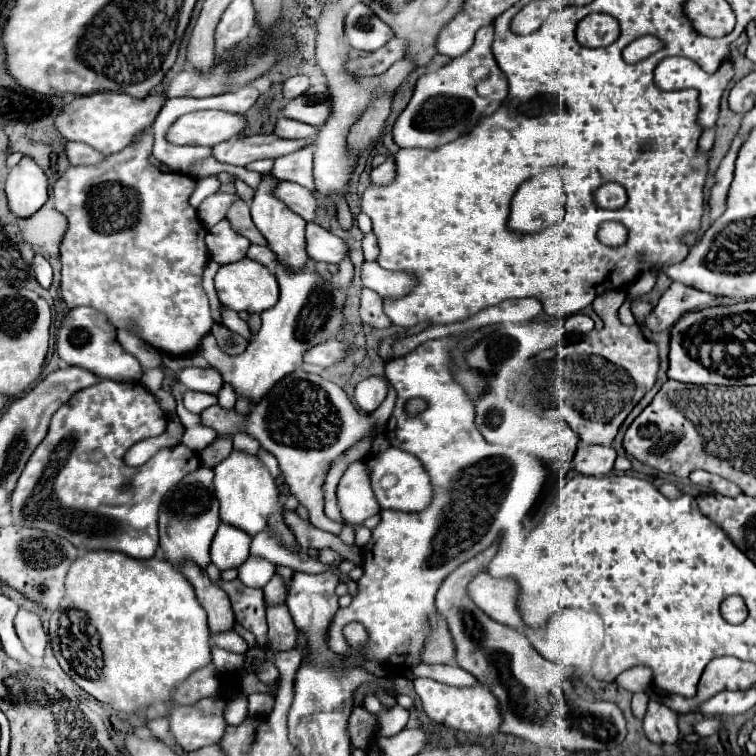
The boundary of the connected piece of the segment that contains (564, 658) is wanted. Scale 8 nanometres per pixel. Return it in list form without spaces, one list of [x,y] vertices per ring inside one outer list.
[[[566,608],[562,612],[556,612],[542,628],[530,628],[522,626],[520,632],[530,640],[530,644],[548,660],[560,662],[568,668],[590,668],[590,662],[594,658],[596,648],[602,646],[604,640],[604,626],[602,618],[594,612],[588,610],[578,610],[578,608]]]

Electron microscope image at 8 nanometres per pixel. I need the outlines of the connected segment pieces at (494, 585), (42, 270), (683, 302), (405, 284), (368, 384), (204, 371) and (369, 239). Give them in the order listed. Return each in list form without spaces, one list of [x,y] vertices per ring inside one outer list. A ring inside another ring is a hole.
[[[480,572],[470,584],[468,594],[474,604],[484,610],[492,620],[518,628],[522,626],[520,612],[516,608],[518,586],[512,580],[492,578],[488,572]]]
[[[42,256],[34,258],[34,276],[36,276],[36,280],[38,280],[38,284],[42,288],[50,286],[50,282],[52,282],[52,266],[46,262],[46,258],[42,258]]]
[[[672,282],[672,286],[662,294],[654,312],[642,322],[650,332],[660,332],[672,326],[682,314],[714,302],[718,296],[692,290],[682,282]]]
[[[364,262],[362,286],[378,292],[382,298],[399,298],[412,288],[412,276],[404,272],[386,272],[378,262]]]
[[[372,376],[372,378],[362,380],[356,386],[354,398],[356,398],[358,408],[362,412],[370,414],[370,412],[374,412],[384,402],[386,394],[388,394],[388,380],[382,378],[382,376]]]
[[[182,368],[176,372],[176,378],[188,388],[208,394],[218,394],[224,380],[214,368]]]
[[[374,232],[364,234],[362,248],[364,248],[364,258],[366,260],[376,260],[378,258],[378,240],[376,240],[376,234]]]

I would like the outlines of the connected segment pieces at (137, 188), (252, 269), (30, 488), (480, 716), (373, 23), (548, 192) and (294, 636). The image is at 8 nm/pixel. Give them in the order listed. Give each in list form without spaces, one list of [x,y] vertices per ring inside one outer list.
[[[144,130],[134,138],[132,146],[126,146],[126,150],[106,156],[94,166],[70,166],[54,184],[54,208],[68,220],[68,228],[60,244],[60,290],[68,308],[96,308],[104,312],[116,328],[136,324],[144,342],[160,352],[182,356],[194,352],[202,336],[208,334],[214,324],[210,302],[202,288],[202,272],[208,262],[208,250],[204,244],[206,228],[196,218],[196,210],[188,204],[188,198],[196,188],[196,180],[188,174],[160,172],[154,168],[148,162],[152,146],[152,130]]]
[[[242,258],[234,264],[220,266],[220,270],[214,276],[214,282],[216,282],[216,292],[218,292],[220,302],[236,312],[244,310],[244,312],[258,312],[260,314],[278,302],[276,276],[266,266],[262,266],[260,262],[254,262],[250,258]]]
[[[100,380],[98,384],[80,390],[52,416],[46,438],[30,456],[12,494],[12,518],[22,526],[54,532],[70,540],[76,548],[118,550],[132,558],[152,558],[158,548],[158,506],[162,504],[164,494],[200,466],[198,452],[182,444],[160,450],[138,468],[124,464],[124,454],[130,446],[150,436],[160,436],[164,430],[166,414],[158,406],[154,394],[140,382]]]
[[[416,678],[414,680],[416,694],[422,698],[424,712],[438,724],[444,724],[454,730],[462,730],[466,734],[478,734],[478,736],[488,736],[498,732],[500,726],[500,710],[498,710],[498,700],[494,694],[490,694],[488,686],[482,686],[480,682],[474,686],[448,686],[444,682],[436,682],[432,678]]]
[[[354,4],[346,16],[344,32],[356,50],[374,52],[382,48],[394,32],[366,4]]]
[[[558,166],[546,168],[542,174],[530,178],[526,184],[522,184],[518,188],[518,192],[512,198],[512,210],[510,210],[510,218],[508,218],[510,232],[518,232],[518,234],[538,232],[538,230],[544,230],[546,226],[558,224],[564,218],[564,214],[566,214],[566,210],[564,210],[566,194],[564,194],[560,178],[554,178],[554,176],[560,176]]]
[[[286,604],[278,606],[266,606],[266,618],[268,618],[268,646],[274,652],[290,650],[298,644],[298,630],[294,626],[294,620],[290,618],[290,610]]]

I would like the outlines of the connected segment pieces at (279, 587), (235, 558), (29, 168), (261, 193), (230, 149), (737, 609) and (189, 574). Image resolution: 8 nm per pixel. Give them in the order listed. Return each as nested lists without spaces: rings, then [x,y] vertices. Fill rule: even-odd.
[[[274,574],[274,578],[264,586],[264,600],[270,604],[286,600],[286,582],[278,574]]]
[[[220,524],[210,544],[210,560],[220,568],[238,568],[250,552],[250,536],[230,524]]]
[[[28,156],[10,170],[6,180],[8,208],[16,218],[30,218],[48,200],[48,178]]]
[[[270,172],[268,174],[262,174],[262,182],[252,198],[252,220],[256,224],[256,228],[264,234],[264,238],[268,240],[268,246],[272,248],[272,252],[276,254],[276,262],[282,262],[294,270],[298,270],[300,266],[306,264],[306,248],[304,248],[304,230],[306,230],[306,220],[300,218],[298,214],[294,214],[284,202],[280,202],[276,196],[274,196],[274,188],[278,186],[278,178],[272,176]]]
[[[262,134],[262,136],[242,136],[232,138],[232,142],[220,142],[212,148],[212,156],[218,162],[234,164],[234,166],[246,166],[248,162],[260,160],[260,158],[280,158],[286,154],[292,154],[308,144],[314,144],[314,138],[310,140],[284,140],[276,134]]]
[[[729,596],[726,598],[721,606],[720,611],[723,618],[734,625],[743,622],[743,617],[747,616],[747,608],[740,596]]]
[[[186,562],[186,566],[180,566],[180,570],[194,586],[196,598],[208,614],[210,632],[232,630],[234,614],[230,608],[230,598],[226,598],[226,592],[220,590],[216,584],[212,584],[204,570],[198,570],[198,566],[190,566],[190,562]]]

